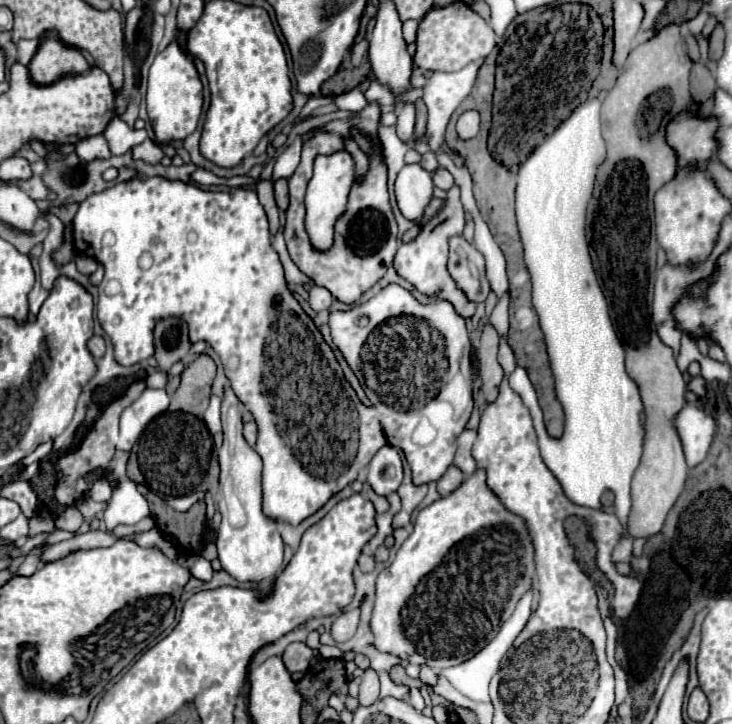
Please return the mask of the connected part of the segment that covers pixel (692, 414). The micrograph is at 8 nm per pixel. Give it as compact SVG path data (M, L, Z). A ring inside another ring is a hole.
M687 403L679 411L679 415L675 415L675 427L683 445L685 461L689 469L693 469L705 459L709 451L709 445L715 435L715 421L695 405Z

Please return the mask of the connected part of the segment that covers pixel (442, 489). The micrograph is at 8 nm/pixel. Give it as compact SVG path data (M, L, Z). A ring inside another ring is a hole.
M451 465L451 467L445 471L445 475L437 481L437 491L441 493L441 497L445 497L445 495L453 493L461 483L463 483L463 475L461 475L461 471L459 471L457 467Z

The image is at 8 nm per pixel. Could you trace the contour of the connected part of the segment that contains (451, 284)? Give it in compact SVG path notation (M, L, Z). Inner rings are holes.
M453 185L447 191L447 199L445 199L445 207L429 221L421 227L421 233L409 241L409 243L401 243L397 253L395 253L395 269L397 273L407 279L417 291L421 293L435 293L439 291L443 299L451 301L457 309L459 315L463 317L473 317L475 313L475 303L467 299L467 295L457 287L457 283L451 279L449 271L447 271L447 253L449 253L449 239L453 235L463 235L463 225L465 225L465 211L463 205L459 201L459 187Z

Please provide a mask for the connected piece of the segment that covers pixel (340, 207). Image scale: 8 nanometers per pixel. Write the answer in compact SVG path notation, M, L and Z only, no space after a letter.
M337 151L329 157L321 155L315 159L315 171L313 171L313 177L311 177L311 181L307 185L307 193L305 193L305 207L307 207L305 229L309 233L313 247L319 251L327 251L333 245L335 221L345 211L347 195L353 185L353 175L355 175L355 163L347 151Z

